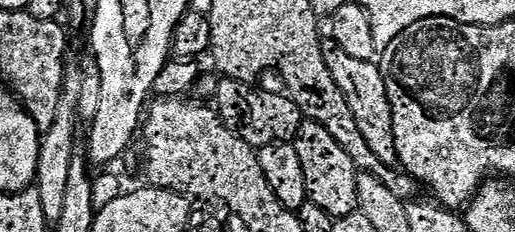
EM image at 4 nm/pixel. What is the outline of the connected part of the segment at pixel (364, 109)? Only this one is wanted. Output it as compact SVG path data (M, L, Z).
M327 39L322 45L324 62L328 66L328 74L336 78L336 86L348 98L348 107L352 110L352 118L356 118L356 126L360 126L360 134L364 134L364 142L368 142L368 150L373 159L382 164L398 164L396 142L394 141L394 127L392 126L392 112L388 102L388 94L384 86L381 67L374 60L352 58L352 54L344 54L340 46L333 39Z

